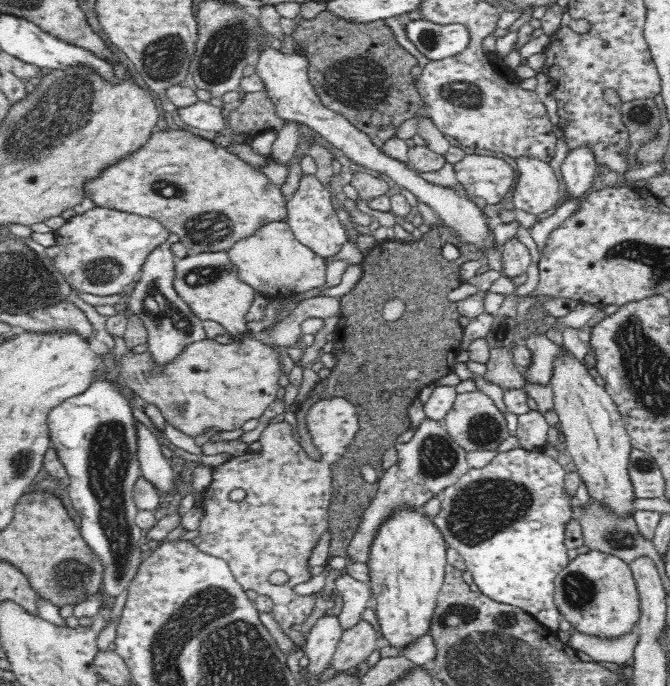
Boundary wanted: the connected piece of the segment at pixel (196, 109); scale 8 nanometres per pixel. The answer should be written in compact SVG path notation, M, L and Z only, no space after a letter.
M200 100L190 106L179 108L178 112L180 118L188 126L198 128L198 130L203 130L203 132L216 132L219 135L219 132L227 124L220 110L219 103L202 102Z

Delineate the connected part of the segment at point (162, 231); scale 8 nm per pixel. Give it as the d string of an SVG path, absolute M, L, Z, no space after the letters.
M95 206L84 214L68 214L66 222L55 233L55 242L60 247L60 254L54 259L55 267L64 275L68 284L80 292L96 294L98 296L112 296L122 293L132 284L136 274L139 274L148 254L167 243L171 233L161 222L145 216L120 212L103 206Z

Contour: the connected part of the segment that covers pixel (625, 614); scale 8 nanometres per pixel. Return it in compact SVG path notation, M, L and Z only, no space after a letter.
M592 549L578 554L555 579L555 590L556 607L575 630L605 640L636 631L641 615L637 586L629 564L617 556Z

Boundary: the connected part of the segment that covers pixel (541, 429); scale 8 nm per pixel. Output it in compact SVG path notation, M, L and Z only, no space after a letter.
M530 410L525 415L518 415L516 436L520 446L526 450L541 449L547 443L550 430L546 417L538 410Z

